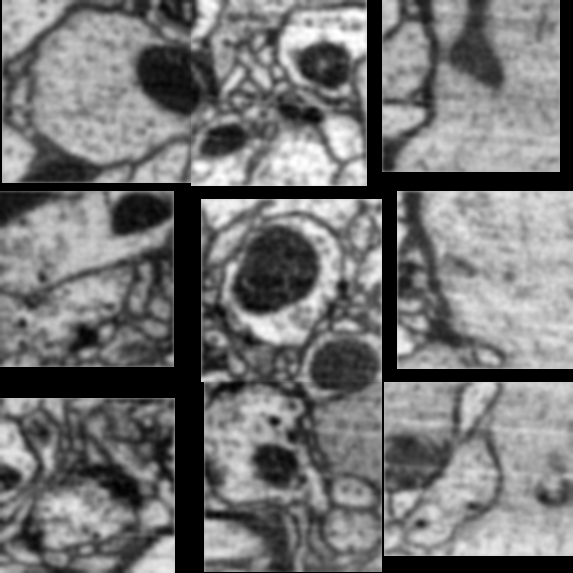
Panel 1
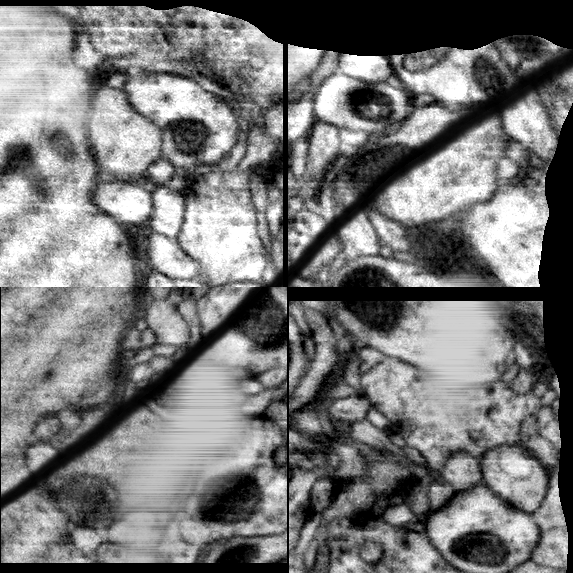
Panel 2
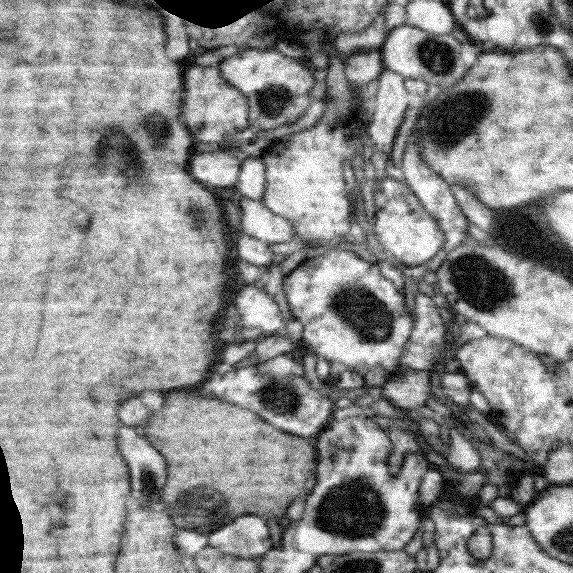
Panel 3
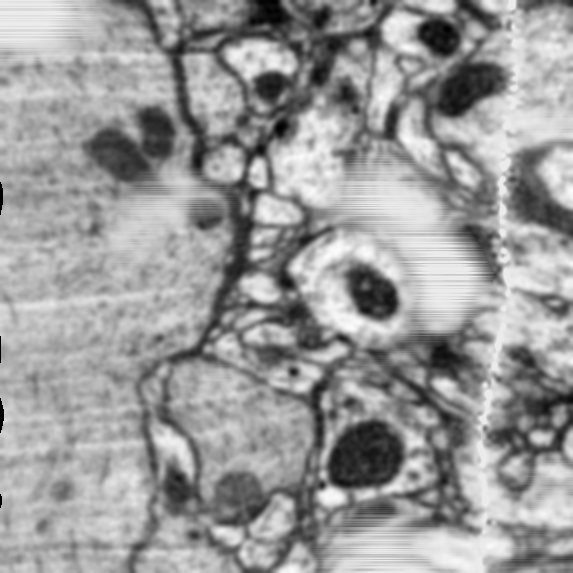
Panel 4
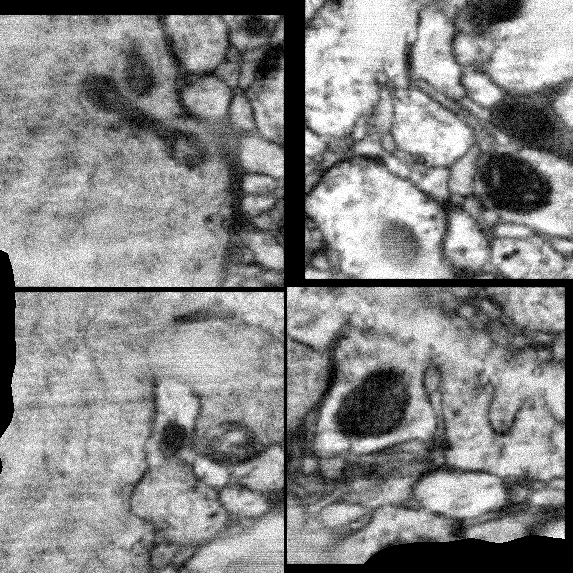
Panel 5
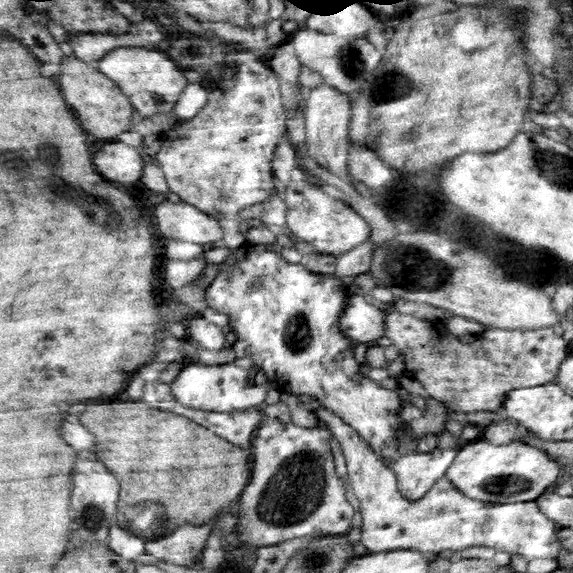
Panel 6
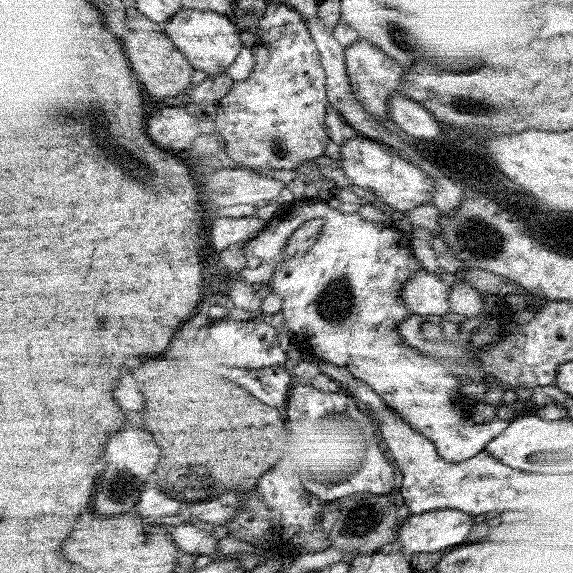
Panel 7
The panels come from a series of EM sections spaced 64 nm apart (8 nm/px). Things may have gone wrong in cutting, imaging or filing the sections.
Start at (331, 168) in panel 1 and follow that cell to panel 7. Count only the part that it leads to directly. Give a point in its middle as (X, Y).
(274, 120)

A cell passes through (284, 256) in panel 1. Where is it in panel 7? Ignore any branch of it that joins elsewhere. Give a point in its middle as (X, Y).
(339, 289)

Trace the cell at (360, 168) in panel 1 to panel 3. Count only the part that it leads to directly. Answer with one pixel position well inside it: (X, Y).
(258, 221)

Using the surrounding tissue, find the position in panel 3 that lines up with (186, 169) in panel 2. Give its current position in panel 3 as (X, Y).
(272, 134)

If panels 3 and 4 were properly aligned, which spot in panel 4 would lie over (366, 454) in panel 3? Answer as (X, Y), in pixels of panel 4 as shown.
(366, 407)

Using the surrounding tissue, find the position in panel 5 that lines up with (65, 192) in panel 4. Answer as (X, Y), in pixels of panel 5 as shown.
(52, 127)

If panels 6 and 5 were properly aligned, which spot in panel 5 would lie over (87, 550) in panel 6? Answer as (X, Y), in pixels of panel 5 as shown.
(167, 476)

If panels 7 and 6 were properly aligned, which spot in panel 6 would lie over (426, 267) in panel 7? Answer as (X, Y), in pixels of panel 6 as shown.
(367, 301)

